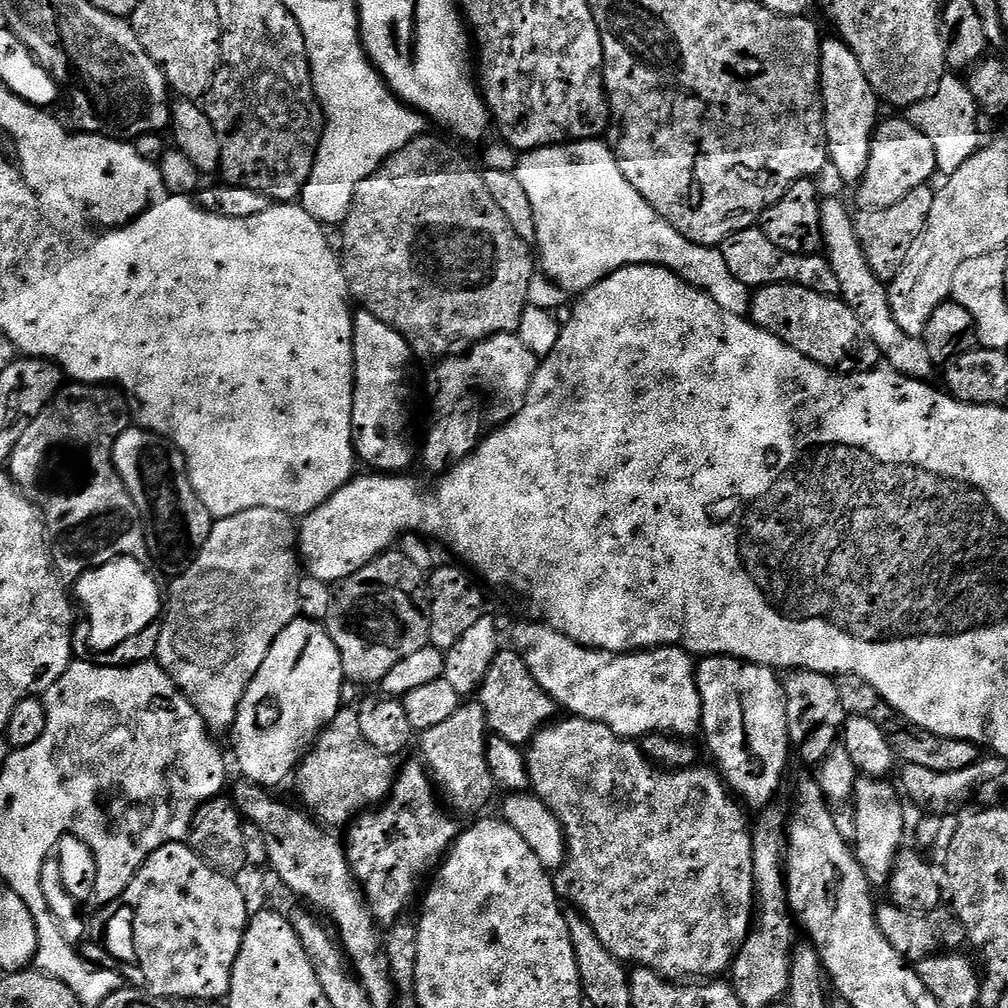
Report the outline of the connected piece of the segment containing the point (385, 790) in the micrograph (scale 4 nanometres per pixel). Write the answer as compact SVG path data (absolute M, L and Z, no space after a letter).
M344 706L305 752L294 773L294 781L304 799L303 807L321 825L347 825L357 814L387 801L398 771L397 765L392 764L395 764L393 757L383 756L362 738L356 708Z

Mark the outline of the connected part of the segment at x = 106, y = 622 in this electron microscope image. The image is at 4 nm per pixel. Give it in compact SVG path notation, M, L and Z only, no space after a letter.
M117 557L107 561L102 567L92 568L79 575L76 588L78 596L86 610L90 624L90 644L98 652L116 649L124 642L144 631L162 612L162 590L160 592L155 578L135 557Z

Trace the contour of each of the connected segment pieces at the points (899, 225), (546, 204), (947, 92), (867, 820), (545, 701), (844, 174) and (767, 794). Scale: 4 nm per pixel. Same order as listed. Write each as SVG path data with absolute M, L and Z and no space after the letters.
M925 186L910 190L906 198L894 202L894 206L886 206L886 210L860 210L855 213L856 237L862 246L862 254L879 280L891 282L896 271L906 262L910 246L914 246L918 234L922 234L926 226L926 218L930 218L930 206L934 206L935 197L935 191Z
M599 139L578 140L570 144L557 144L551 148L537 148L519 157L516 177L526 189L526 198L534 206L536 223L536 243L538 264L543 275L548 276L562 290L570 294L588 292L600 280L605 280L619 268L628 268L631 264L656 264L659 268L668 268L677 272L684 281L694 285L702 292L707 292L722 310L735 316L748 316L748 307L752 304L752 292L730 270L726 270L726 258L722 258L719 247L707 248L690 242L670 222L666 222L626 182L626 174L618 166L611 147Z
M956 74L941 76L939 84L906 112L907 120L918 130L922 130L922 134L926 134L930 142L934 142L936 170L945 177L952 176L954 170L958 170L958 166L962 166L962 162L969 160L981 147L982 141L976 133L976 116L978 117L978 107L968 85Z
M860 778L856 781L854 807L856 809L856 861L862 866L868 883L880 890L888 883L888 876L900 853L904 840L904 804L901 793L888 785L884 778Z
M502 650L494 658L484 683L480 685L478 703L484 707L489 729L495 735L511 744L524 746L541 728L557 719L558 705L551 694L538 684L534 674L530 674L523 655L519 651L516 652Z
M824 38L820 42L820 104L824 107L824 129L831 167L836 167L842 179L859 181L864 175L872 134L878 123L876 111L882 108L882 104L870 82L866 82L866 73L858 58L854 58L854 54L839 38Z
M706 656L696 664L696 681L702 698L702 737L716 759L715 771L749 809L764 810L772 804L788 768L788 755L794 752L794 742L788 736L784 686L781 677L776 676L779 675L765 664L749 664L732 656Z

